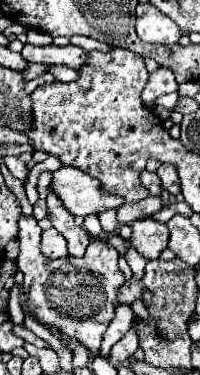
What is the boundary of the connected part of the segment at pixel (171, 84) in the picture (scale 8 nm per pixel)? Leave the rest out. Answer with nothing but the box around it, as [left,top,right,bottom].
[143,68,177,108]

